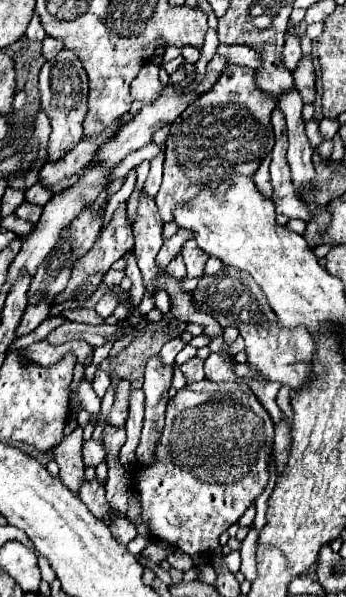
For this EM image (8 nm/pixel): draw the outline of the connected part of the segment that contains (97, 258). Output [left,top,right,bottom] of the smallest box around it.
[56,203,134,303]

